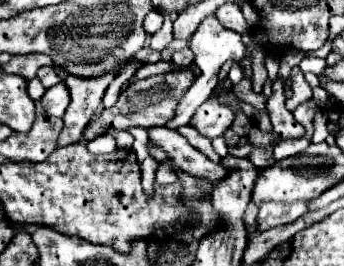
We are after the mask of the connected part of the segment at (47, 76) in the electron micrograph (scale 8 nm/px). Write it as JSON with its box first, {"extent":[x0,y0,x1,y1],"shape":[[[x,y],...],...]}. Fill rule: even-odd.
{"extent":[38,67,60,89],"shape":[[[42,67],[42,69],[38,71],[38,79],[42,81],[42,85],[44,85],[46,89],[52,87],[52,85],[56,85],[56,83],[60,81],[60,77],[54,73],[52,67]]]}

